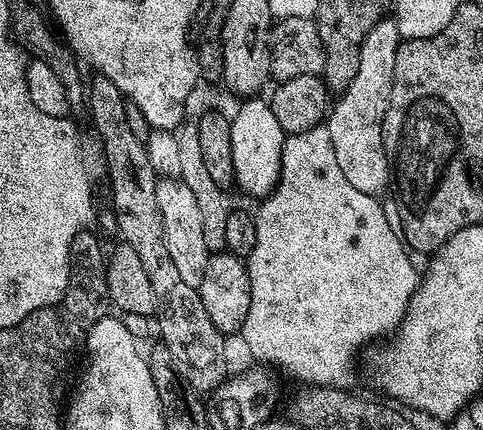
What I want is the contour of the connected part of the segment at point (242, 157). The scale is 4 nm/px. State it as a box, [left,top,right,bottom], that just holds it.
[231,97,286,197]

